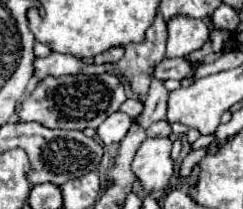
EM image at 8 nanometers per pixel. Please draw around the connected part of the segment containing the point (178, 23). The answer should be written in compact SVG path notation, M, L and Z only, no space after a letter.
M173 17L169 21L169 39L165 57L185 57L197 49L201 49L209 39L209 27L201 19L189 17Z

